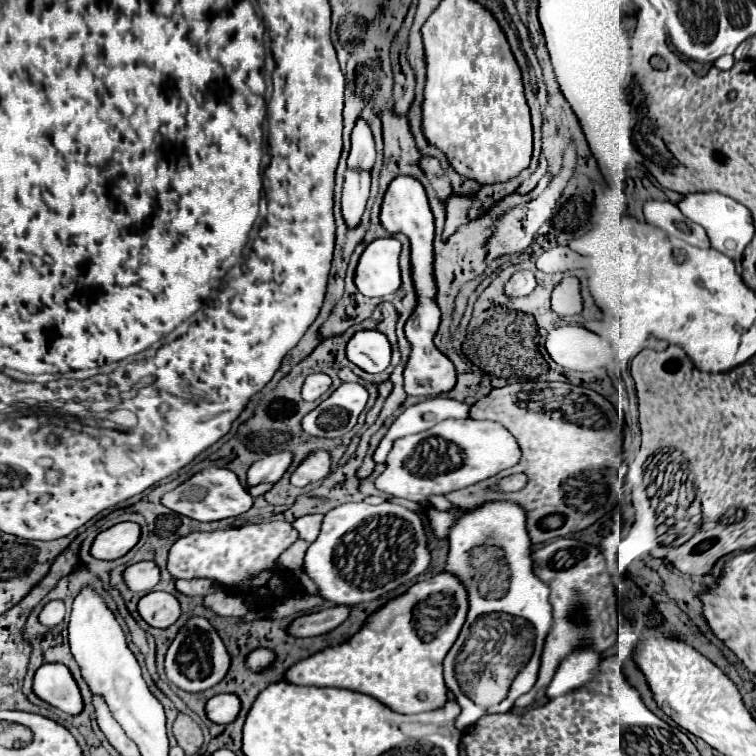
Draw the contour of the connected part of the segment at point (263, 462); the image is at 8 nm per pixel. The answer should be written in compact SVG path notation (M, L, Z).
M289 452L269 454L269 456L257 460L247 472L247 488L263 484L263 482L275 484L285 474L289 464L291 464L291 454Z

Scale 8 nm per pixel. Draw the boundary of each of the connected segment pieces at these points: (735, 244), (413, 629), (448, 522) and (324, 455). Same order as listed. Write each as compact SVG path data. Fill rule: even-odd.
M697 192L697 194L687 194L683 200L677 202L679 210L693 222L701 224L707 230L707 236L711 240L711 246L729 258L739 258L743 254L743 248L751 242L755 228L753 228L753 218L751 212L739 204L737 200L719 194L719 192Z
M441 572L429 580L417 582L405 594L389 600L383 608L387 606L399 606L399 608L395 608L395 616L387 622L383 630L371 628L367 620L361 626L361 630L355 636L351 636L347 642L333 648L325 648L309 656L307 660L301 660L297 666L289 668L285 680L303 686L335 686L335 688L347 688L361 694L369 694L379 702L391 706L399 714L419 714L419 712L443 708L447 702L447 686L443 680L443 658L455 644L467 616L467 592L463 584L453 574ZM419 606L425 606L425 638L419 634L419 626L417 626L423 612Z
M429 506L427 508L427 518L431 522L431 528L433 528L435 536L437 538L447 538L447 532L455 522L455 514L453 512L439 512L439 510Z
M317 450L299 464L299 468L291 476L291 484L309 486L313 482L325 480L329 472L331 472L331 454L327 450Z

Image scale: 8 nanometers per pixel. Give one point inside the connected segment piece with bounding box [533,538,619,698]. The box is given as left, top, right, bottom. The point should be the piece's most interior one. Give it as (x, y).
(578, 573)

